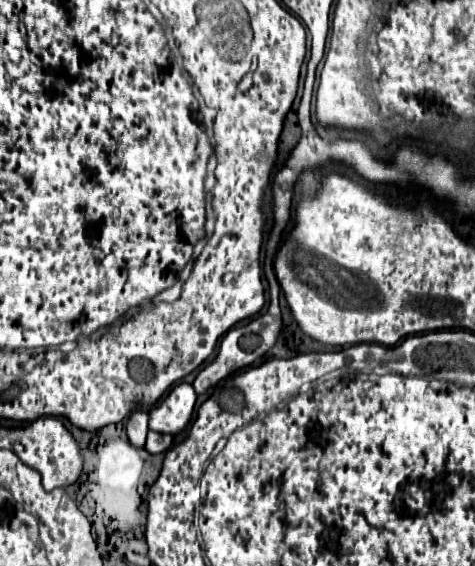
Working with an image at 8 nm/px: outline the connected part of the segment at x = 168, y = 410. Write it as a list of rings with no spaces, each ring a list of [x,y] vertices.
[[[178,383],[172,391],[150,409],[150,429],[158,433],[180,433],[188,425],[188,413],[194,411],[196,391],[190,383]]]

